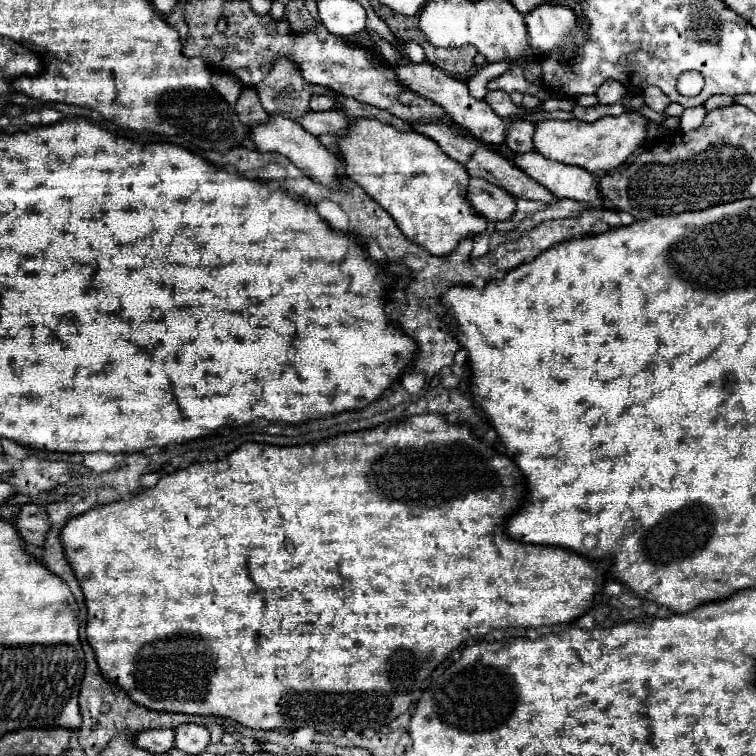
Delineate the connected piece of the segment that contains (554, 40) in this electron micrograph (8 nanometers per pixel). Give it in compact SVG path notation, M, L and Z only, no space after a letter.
M544 4L544 8L532 8L524 20L530 36L530 46L540 54L558 50L560 42L576 26L576 14L572 8L556 8L550 4Z

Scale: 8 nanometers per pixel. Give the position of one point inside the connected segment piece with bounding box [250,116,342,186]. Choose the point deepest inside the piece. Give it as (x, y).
(278, 134)

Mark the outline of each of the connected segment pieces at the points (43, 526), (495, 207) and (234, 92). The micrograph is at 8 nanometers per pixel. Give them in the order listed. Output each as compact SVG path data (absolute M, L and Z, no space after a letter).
M26 504L22 506L22 512L18 520L14 522L18 532L22 534L26 544L32 544L36 548L44 548L44 536L48 536L50 520L44 508L40 504Z
M470 178L466 196L474 212L480 212L490 222L500 222L500 220L510 218L516 208L516 202L508 192L480 178Z
M212 74L212 88L228 102L228 104L236 104L242 84L236 76L226 76L226 74Z

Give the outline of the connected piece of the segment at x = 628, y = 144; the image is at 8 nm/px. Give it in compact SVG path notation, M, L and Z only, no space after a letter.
M624 112L622 116L604 116L592 124L580 120L540 120L534 124L534 152L542 154L548 160L562 162L568 166L580 166L590 174L610 172L624 164L628 156L640 146L646 138L646 118Z

